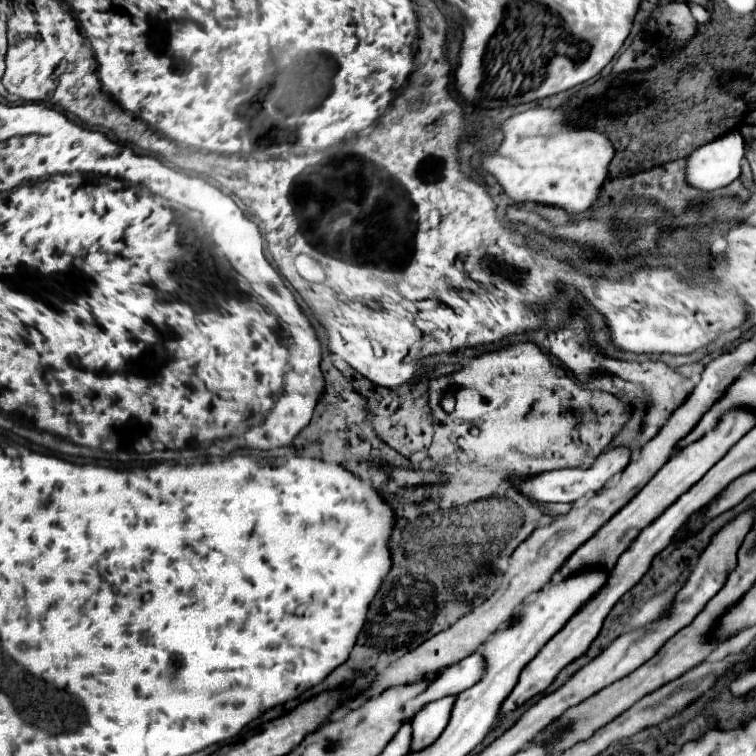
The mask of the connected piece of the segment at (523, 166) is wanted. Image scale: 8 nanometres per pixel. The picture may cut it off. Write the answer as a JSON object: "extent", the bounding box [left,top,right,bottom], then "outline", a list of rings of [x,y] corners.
{"extent":[480,108,614,216],"outline":[[[552,108],[526,110],[522,114],[508,118],[506,122],[502,122],[498,126],[498,130],[502,132],[504,140],[496,152],[484,154],[484,158],[480,160],[480,166],[484,172],[488,172],[490,176],[496,178],[496,182],[502,186],[504,194],[510,200],[514,200],[516,204],[536,202],[536,204],[560,208],[568,216],[580,216],[580,214],[590,212],[594,208],[594,204],[600,198],[602,186],[606,182],[608,164],[614,156],[614,148],[604,134],[590,130],[590,128],[574,130],[574,128],[566,126],[564,114],[560,108],[556,108],[556,110],[552,110]]]}

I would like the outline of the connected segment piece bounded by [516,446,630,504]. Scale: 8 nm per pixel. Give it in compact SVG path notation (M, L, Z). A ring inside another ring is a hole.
M616 446L616 448L610 448L606 452L602 452L596 462L590 466L590 468L572 468L572 470L552 470L552 472L544 472L544 474L538 474L538 476L532 476L530 480L524 480L524 478L518 478L516 482L516 488L534 498L534 500L540 500L540 502L576 502L580 500L582 496L590 494L590 492L596 492L600 490L614 474L622 472L630 462L630 448L628 446Z

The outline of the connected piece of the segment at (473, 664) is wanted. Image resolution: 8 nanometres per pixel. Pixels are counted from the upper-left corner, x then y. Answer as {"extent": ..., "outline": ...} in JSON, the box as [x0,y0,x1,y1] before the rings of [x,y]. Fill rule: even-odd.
{"extent":[402,652,484,722],"outline":[[[474,652],[472,656],[460,660],[458,664],[452,664],[450,668],[442,670],[442,674],[438,674],[438,680],[434,680],[434,684],[430,684],[430,688],[426,688],[426,692],[422,692],[422,696],[418,700],[414,700],[414,704],[406,704],[406,712],[402,722],[410,722],[414,714],[418,714],[424,704],[430,704],[434,700],[440,700],[444,696],[456,696],[462,690],[474,686],[484,672],[484,658],[480,652]]]}

